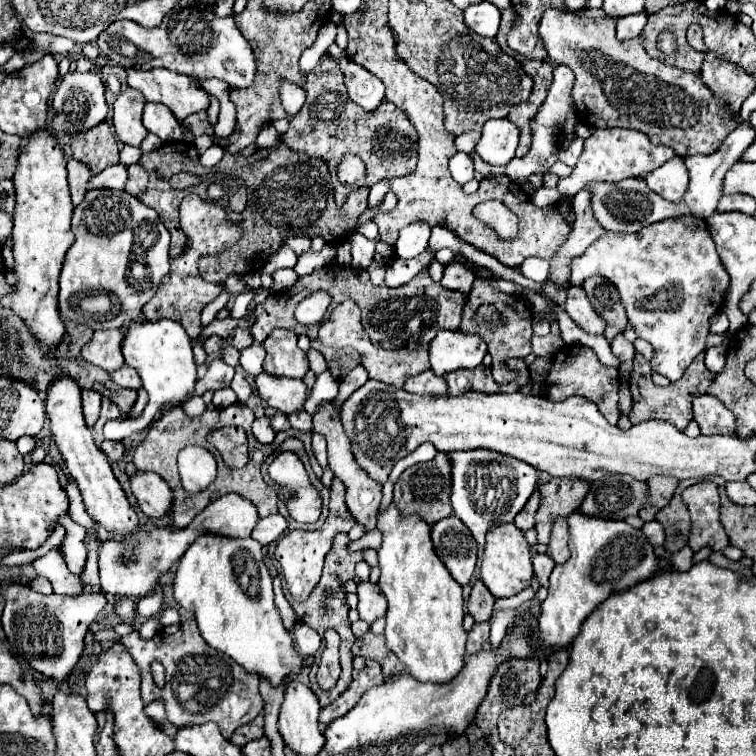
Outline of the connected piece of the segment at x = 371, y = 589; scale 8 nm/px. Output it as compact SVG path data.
M357 583L357 611L363 621L369 625L375 623L387 611L387 599L383 597L381 589L371 583Z

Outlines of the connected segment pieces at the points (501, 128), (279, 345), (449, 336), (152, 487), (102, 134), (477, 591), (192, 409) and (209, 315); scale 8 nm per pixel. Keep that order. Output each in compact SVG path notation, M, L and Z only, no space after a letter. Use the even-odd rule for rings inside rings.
M491 119L485 123L475 153L491 165L507 165L515 157L519 145L519 129L507 119Z
M275 329L263 343L267 349L265 373L273 377L302 379L309 370L306 353L297 345L298 336L292 331Z
M443 331L429 345L429 365L431 371L439 377L457 371L457 369L475 369L481 365L487 353L487 345L481 337Z
M137 473L131 477L131 489L137 497L139 509L153 519L161 519L169 515L173 505L171 487L157 473Z
M101 121L101 125L95 129L71 135L69 147L71 157L85 163L91 169L91 175L97 175L105 167L119 163L119 145L105 121Z
M477 581L477 583L473 585L473 591L471 591L469 601L467 601L469 615L475 619L475 623L489 621L491 611L493 611L493 603L495 603L495 597L491 597L491 593L489 593L489 589L483 585L483 581Z
M202 396L199 397L193 397L189 403L185 403L183 405L183 411L189 415L189 417L195 417L195 415L201 415L203 411L206 410L206 404L202 398Z
M223 291L213 303L209 303L209 305L201 311L201 323L203 323L203 327L207 327L207 325L217 317L217 313L227 305L229 299L231 299L231 293L229 293L229 291Z

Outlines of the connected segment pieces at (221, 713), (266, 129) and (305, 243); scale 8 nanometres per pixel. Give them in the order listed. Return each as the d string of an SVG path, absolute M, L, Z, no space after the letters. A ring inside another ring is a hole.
M183 619L181 627L173 635L157 633L153 639L143 641L137 631L121 637L123 645L127 645L131 657L141 669L141 699L145 705L161 699L165 703L167 719L173 725L187 723L207 723L213 721L219 725L221 735L231 739L233 731L241 725L251 723L263 711L263 699L259 695L259 679L251 677L251 673L243 673L231 657L211 649L199 629L195 619ZM157 659L163 663L167 671L167 683L163 689L157 689L149 677L149 663Z
M263 125L255 143L257 143L257 147L271 147L271 145L275 145L275 137L277 137L275 127L273 125Z
M297 235L297 237L289 237L289 241L285 241L285 245L289 245L291 249L295 249L297 255L305 253L311 245L311 239L307 235Z

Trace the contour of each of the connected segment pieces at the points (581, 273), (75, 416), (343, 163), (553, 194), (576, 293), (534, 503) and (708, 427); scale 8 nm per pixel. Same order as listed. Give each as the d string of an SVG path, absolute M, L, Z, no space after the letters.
M677 217L659 221L657 225L649 225L639 233L603 233L587 247L581 257L575 259L571 271L571 283L583 283L587 277L601 275L617 287L629 325L639 339L645 339L653 347L653 359L649 361L651 369L667 377L669 381L681 379L691 361L701 351L705 351L709 317L723 309L729 291L727 271L723 269L719 255L715 253L707 223L699 217Z
M69 377L57 379L47 391L45 409L47 409L47 417L51 419L51 433L55 437L55 445L59 447L71 477L79 485L79 491L81 491L83 503L85 503L85 511L91 515L91 519L117 535L129 535L133 531L139 531L137 513L129 505L119 481L115 479L115 475L111 471L107 457L103 457L103 453L97 449L97 445L93 443L93 437L91 437L91 431L83 421L81 389L75 385L75 381L71 381Z
M345 155L339 161L339 165L337 165L337 177L339 177L341 185L353 185L353 183L357 183L359 179L365 177L363 169L357 171L357 167L365 167L363 161L357 155Z
M542 186L531 197L533 203L537 207L545 207L553 205L562 198L556 188L546 188Z
M569 285L567 299L565 299L565 311L567 315L587 333L591 335L603 335L603 319L591 309L591 303L583 291L581 285Z
M539 491L531 495L531 499L527 501L527 505L521 509L521 513L515 517L515 525L521 531L529 531L535 527L535 511L539 507Z
M711 395L693 399L693 419L697 421L703 435L735 435L731 411L727 411L725 405L715 401Z

